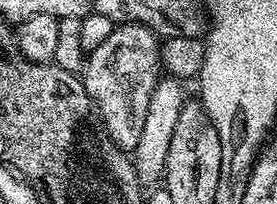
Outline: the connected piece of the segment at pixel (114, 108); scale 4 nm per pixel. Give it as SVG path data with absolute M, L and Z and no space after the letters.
M137 22L116 25L111 35L90 51L81 74L102 129L127 152L134 152L137 140L141 140L151 93L161 77L160 45L160 39L148 26Z

